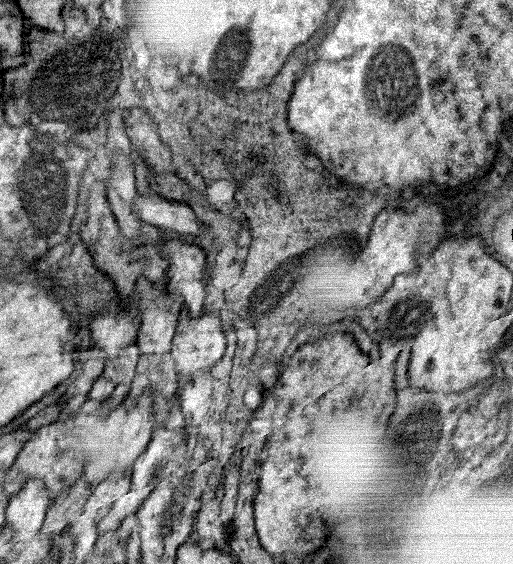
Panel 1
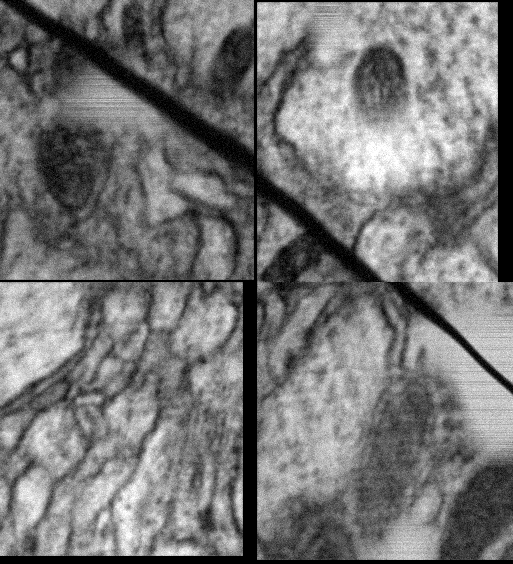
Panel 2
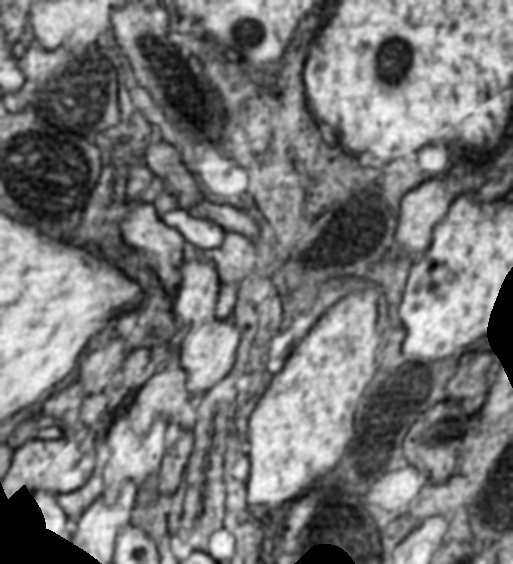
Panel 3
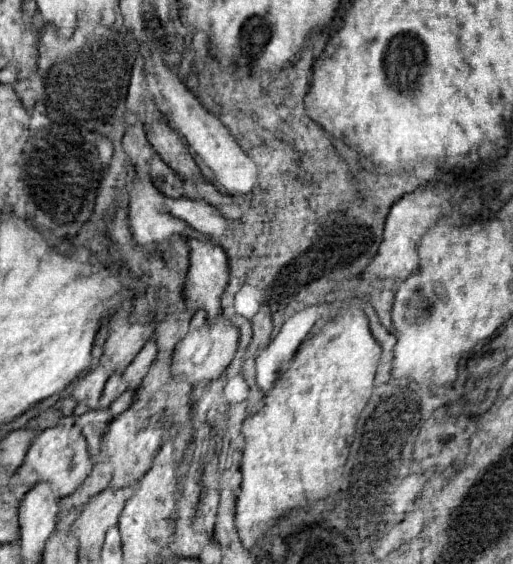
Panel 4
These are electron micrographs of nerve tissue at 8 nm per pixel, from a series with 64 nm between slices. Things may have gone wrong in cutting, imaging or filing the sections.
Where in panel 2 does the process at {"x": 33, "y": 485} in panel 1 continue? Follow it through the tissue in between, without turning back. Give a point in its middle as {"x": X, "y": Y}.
{"x": 31, "y": 494}

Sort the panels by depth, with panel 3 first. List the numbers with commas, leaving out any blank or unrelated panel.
3, 4, 2, 1

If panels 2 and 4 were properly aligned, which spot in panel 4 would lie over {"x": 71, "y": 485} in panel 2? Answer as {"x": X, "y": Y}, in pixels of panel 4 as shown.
{"x": 79, "y": 500}

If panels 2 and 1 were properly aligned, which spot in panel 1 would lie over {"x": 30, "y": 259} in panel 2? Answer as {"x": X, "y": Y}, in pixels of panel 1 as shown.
{"x": 7, "y": 280}

